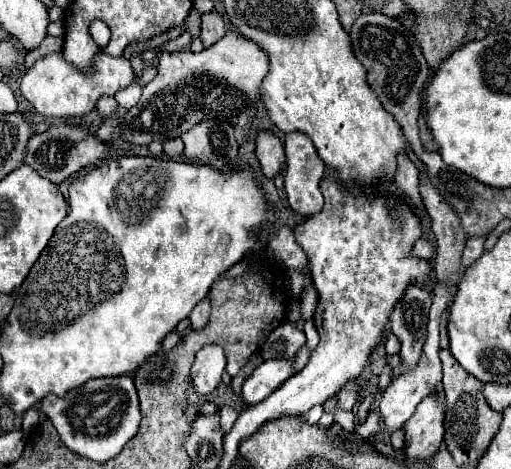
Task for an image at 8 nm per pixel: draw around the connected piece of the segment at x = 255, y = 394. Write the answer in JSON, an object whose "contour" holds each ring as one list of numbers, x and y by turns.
{"contour":[[271,359,263,361,251,377,243,383,243,399,247,405,257,405,265,401,279,385,283,385,293,375,295,359]]}

